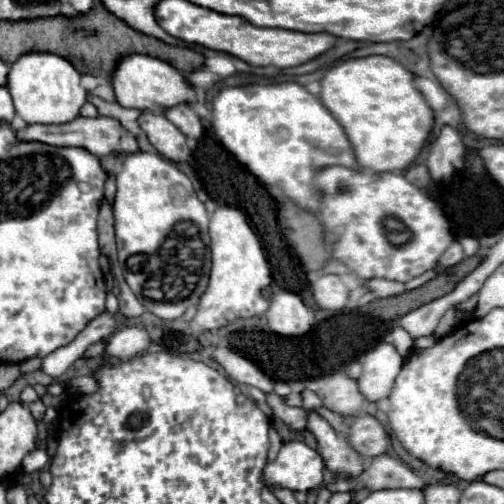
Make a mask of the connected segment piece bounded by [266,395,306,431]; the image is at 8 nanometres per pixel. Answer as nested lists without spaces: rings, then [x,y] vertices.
[[[266,395],[266,401],[274,409],[274,415],[282,419],[290,429],[300,431],[306,427],[306,411],[302,407],[288,407],[278,395]]]

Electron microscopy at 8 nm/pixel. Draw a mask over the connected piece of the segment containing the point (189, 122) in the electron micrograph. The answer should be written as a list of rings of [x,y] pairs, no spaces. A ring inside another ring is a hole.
[[[176,105],[166,111],[166,117],[186,135],[192,139],[200,139],[204,135],[204,125],[198,115],[192,111],[190,105]]]

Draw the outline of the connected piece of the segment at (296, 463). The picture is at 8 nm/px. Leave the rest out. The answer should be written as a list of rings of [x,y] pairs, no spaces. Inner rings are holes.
[[[288,441],[278,457],[264,467],[264,481],[290,491],[318,489],[324,483],[324,457],[304,441]]]

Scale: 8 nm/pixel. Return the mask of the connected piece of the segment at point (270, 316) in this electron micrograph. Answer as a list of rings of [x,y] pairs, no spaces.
[[[278,291],[272,297],[274,299],[266,313],[266,319],[274,333],[284,337],[300,337],[316,325],[314,309],[304,305],[296,293]]]

